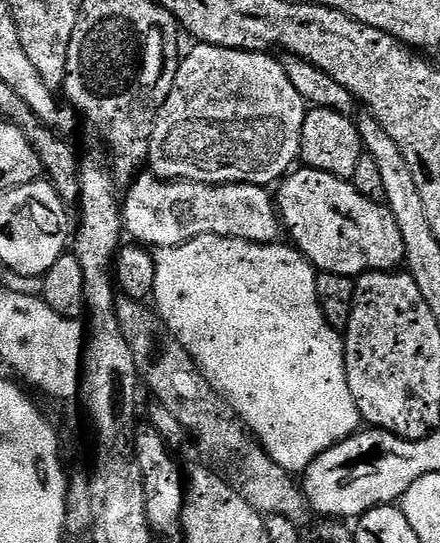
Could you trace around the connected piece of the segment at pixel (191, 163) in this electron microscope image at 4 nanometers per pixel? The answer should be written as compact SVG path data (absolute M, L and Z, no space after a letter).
M198 43L182 59L174 80L170 83L170 92L162 103L162 112L156 115L150 136L148 167L163 181L189 181L191 183L254 183L258 187L269 188L277 184L299 162L302 149L302 126L306 120L306 111L302 99L296 93L292 81L288 81L286 68L273 59L273 54L261 51L237 51L231 47L217 47L211 43Z

